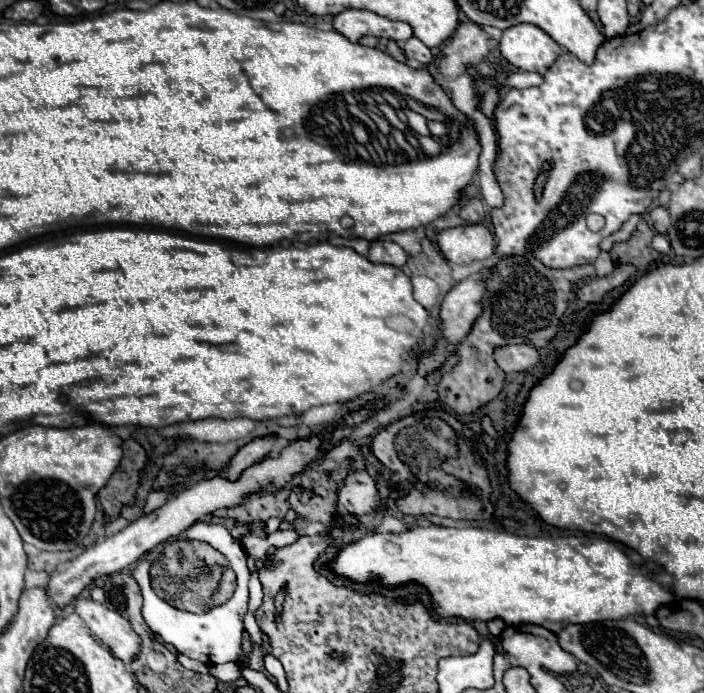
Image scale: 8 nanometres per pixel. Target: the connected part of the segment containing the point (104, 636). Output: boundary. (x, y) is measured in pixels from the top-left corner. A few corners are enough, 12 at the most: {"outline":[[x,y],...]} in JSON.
{"outline":[[91,598],[75,612],[125,664],[139,654],[139,636],[127,618]]}

